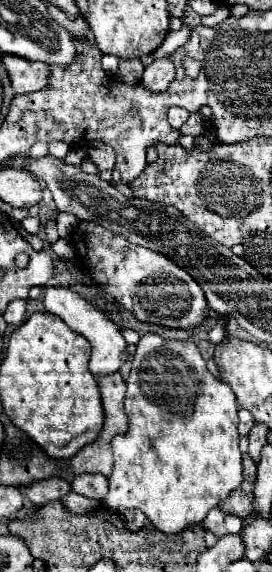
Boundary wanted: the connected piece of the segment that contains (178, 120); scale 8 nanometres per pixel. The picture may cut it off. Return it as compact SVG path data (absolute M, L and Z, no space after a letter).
M177 106L169 108L169 124L171 124L173 128L181 128L181 126L187 122L187 118L189 118L189 112L187 112L187 110L177 108Z

